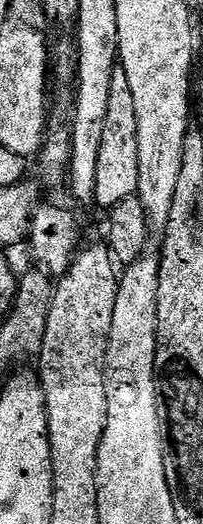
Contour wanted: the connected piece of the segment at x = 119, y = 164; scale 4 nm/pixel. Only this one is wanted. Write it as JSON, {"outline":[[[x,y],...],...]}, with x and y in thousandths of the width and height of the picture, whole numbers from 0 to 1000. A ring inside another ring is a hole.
{"outline":[[[586,124],[547,147],[547,185],[527,191],[527,233],[507,252],[507,277],[488,284],[488,330],[468,334],[473,393],[547,399],[586,384],[660,378],[685,361],[685,237],[665,225],[665,185],[645,177],[645,160],[626,156],[626,139]]]}

